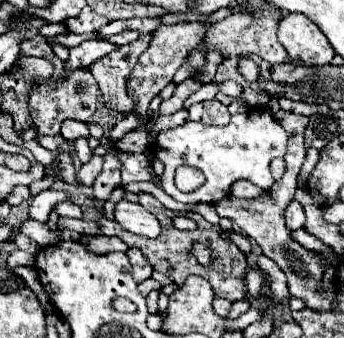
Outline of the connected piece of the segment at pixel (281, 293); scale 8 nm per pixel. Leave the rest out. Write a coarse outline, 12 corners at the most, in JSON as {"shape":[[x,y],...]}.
{"shape":[[259,256],[257,268],[265,274],[271,302],[289,298],[283,270],[267,256]]}

